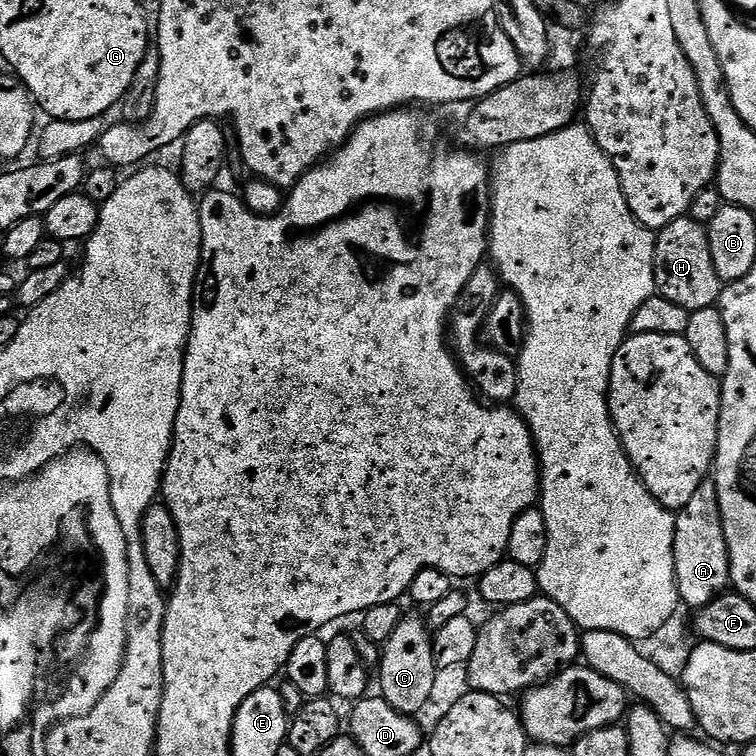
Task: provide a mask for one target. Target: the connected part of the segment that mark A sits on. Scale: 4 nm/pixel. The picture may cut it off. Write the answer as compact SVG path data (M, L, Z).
M709 478L694 490L690 502L675 513L674 570L680 603L685 609L699 610L729 591L730 554L726 546L726 534L722 526L722 510L718 506L718 490L715 479Z

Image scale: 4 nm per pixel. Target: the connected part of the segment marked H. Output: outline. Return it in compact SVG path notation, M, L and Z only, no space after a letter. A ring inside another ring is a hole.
M681 218L659 229L656 238L656 292L670 302L678 302L688 312L711 308L719 301L722 282L714 270L714 258L710 258L708 229L691 218Z

